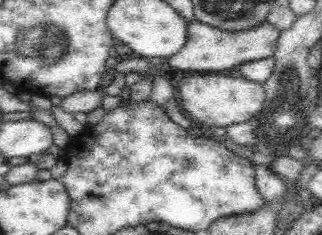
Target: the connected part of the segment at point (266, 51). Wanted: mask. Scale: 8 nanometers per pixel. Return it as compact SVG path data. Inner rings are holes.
M197 20L188 21L188 35L185 44L167 57L165 68L193 70L193 72L221 72L231 66L240 66L255 59L273 57L280 30L267 20L249 30L227 31L215 28Z

